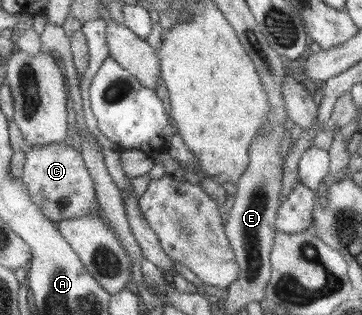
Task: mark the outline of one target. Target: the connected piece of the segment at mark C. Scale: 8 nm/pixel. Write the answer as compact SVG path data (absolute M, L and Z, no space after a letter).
M66 143L36 146L26 153L21 175L32 202L53 223L88 215L103 217L89 170L83 157Z

